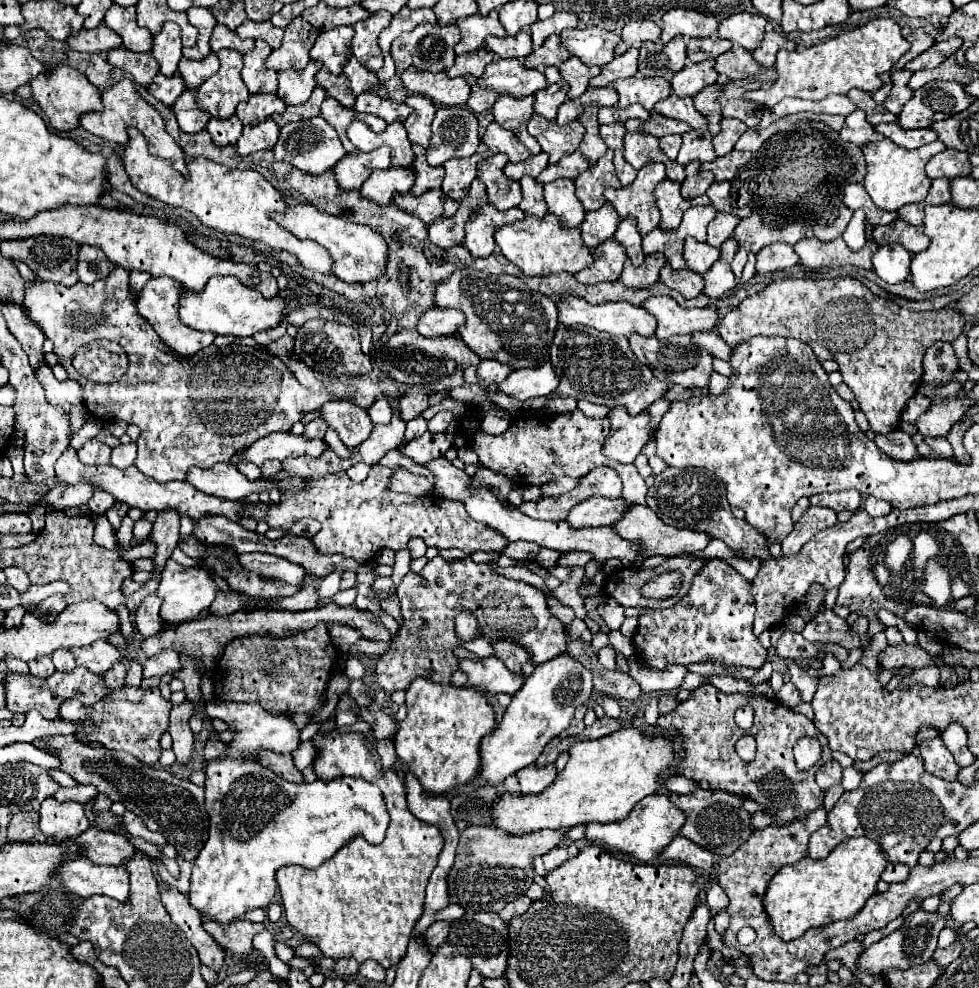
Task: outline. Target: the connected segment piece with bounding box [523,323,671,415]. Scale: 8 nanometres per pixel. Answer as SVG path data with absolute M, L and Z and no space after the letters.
M559 323L551 343L551 365L555 367L555 375L559 375L559 387L549 397L545 395L525 401L525 411L541 411L547 399L553 397L573 397L577 401L587 399L609 409L615 405L623 405L629 415L639 415L671 387L671 383L657 381L651 369L635 359L625 337L621 339L603 335L601 331L595 331L591 327L561 327Z

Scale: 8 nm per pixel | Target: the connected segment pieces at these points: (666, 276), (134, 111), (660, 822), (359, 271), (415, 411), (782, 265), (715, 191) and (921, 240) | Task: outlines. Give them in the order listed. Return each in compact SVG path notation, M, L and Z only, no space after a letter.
M665 265L661 269L661 281L671 287L671 289L677 289L679 293L683 293L687 299L691 297L697 297L701 291L703 291L703 277L695 271L689 271L689 269L671 269L669 265Z
M123 79L117 85L113 85L111 89L101 91L101 97L103 97L103 105L105 105L105 109L101 113L85 113L85 115L81 115L81 125L89 133L93 133L93 135L97 135L97 137L101 137L105 141L115 141L117 145L125 147L129 143L127 129L133 127L133 129L137 129L137 131L141 131L145 135L145 139L149 143L151 155L157 155L157 157L167 159L167 161L173 161L173 167L177 171L181 171L183 175L187 175L187 165L185 165L185 159L183 159L183 149L165 131L165 123L163 123L161 115L147 101L141 99L141 95L135 91L135 87L133 87L133 83L129 79Z
M649 795L647 799L639 801L631 815L625 821L619 823L587 823L585 825L585 839L589 843L603 843L611 849L617 849L625 855L631 855L637 861L649 861L655 855L661 853L661 849L675 837L679 835L679 827L685 823L683 811L679 811L667 795Z
M285 199L285 201L287 201L289 209L285 213L273 215L273 219L279 221L279 225L283 225L287 231L297 235L299 239L311 239L311 241L323 245L329 251L329 255L333 257L333 273L339 279L343 279L347 283L369 283L383 275L383 271L387 267L389 247L379 233L371 231L371 227L367 227L367 225L357 225L357 223L339 219L335 215L323 213L323 211L315 209L313 205L303 205L293 199Z
M417 385L417 387L413 387L413 389L409 389L405 393L405 397L401 399L399 407L401 407L401 417L405 421L421 417L423 411L429 407L429 395L423 391L421 385Z
M775 243L757 253L757 273L761 275L781 271L797 263L799 263L799 257L789 243Z
M721 181L721 183L713 183L707 189L707 197L711 199L713 207L717 211L725 211L725 213L733 213L737 217L747 217L751 213L751 207L743 207L743 211L739 211L739 207L733 207L733 199L731 199L731 181Z
M897 219L895 223L889 223L889 225L873 227L873 239L879 245L899 243L899 245L907 247L909 253L919 253L919 251L927 249L927 245L929 245L929 237L923 233L923 225L913 227L913 225L905 223L903 219Z

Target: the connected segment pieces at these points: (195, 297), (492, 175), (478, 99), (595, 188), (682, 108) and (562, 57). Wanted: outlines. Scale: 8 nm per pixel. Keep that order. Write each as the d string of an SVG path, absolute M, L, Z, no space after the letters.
M215 275L207 281L203 291L181 289L181 309L179 319L183 325L193 327L197 331L211 331L217 335L233 335L233 337L251 337L257 331L265 331L283 321L285 303L279 297L265 299L255 289L241 285L235 277Z
M497 153L493 157L487 157L477 167L477 179L485 183L489 203L497 207L499 211L517 207L521 201L521 187L517 181L511 181L505 177L503 167L507 165L507 155Z
M465 75L465 81L469 83L471 87L471 97L467 101L467 107L475 113L481 113L481 111L489 111L497 99L497 93L491 91L491 89L481 89L477 85L477 79L473 75Z
M607 149L607 153L593 165L589 165L587 171L583 171L577 179L575 179L575 187L577 187L577 197L583 203L585 211L595 211L599 207L603 207L605 197L603 191L607 187L619 189L621 183L615 177L615 167L613 167L613 151Z
M669 95L667 99L659 101L653 107L655 113L659 115L667 115L669 119L677 119L677 121L685 121L687 125L691 125L693 129L705 129L707 127L707 119L697 113L697 109L693 107L693 97L677 97L677 95Z
M551 35L539 49L531 51L531 55L525 57L525 67L529 69L539 69L543 71L549 65L559 67L563 61L567 61L571 55L567 49L561 47L559 35Z

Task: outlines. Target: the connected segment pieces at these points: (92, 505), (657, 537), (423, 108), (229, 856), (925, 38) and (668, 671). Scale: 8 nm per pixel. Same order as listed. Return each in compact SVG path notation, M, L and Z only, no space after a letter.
M95 491L95 495L91 497L91 501L87 503L87 507L89 507L89 511L93 511L93 513L105 513L105 511L109 511L113 505L115 505L115 497L113 495L107 495L105 491Z
M631 505L621 515L621 519L617 519L613 523L613 529L623 539L627 539L631 543L639 543L639 555L641 557L651 557L651 555L673 557L673 555L681 555L681 553L695 553L699 549L705 549L709 545L709 541L711 541L711 537L705 535L705 533L697 533L697 531L691 531L691 529L677 529L677 527L671 527L671 525L665 525L655 515L655 511L651 511L649 507L641 507L641 505Z
M413 95L405 99L405 105L409 105L413 109L413 113L407 117L407 121L403 121L409 141L417 143L421 147L429 145L431 139L431 121L435 115L435 107L429 99L421 97L421 95Z
M219 699L207 701L205 713L213 719L227 721L231 729L239 731L239 735L231 741L231 751L227 753L227 757L213 759L205 767L207 775L205 807L211 819L211 827L209 827L209 839L193 863L191 893L189 893L191 907L195 907L205 919L217 921L219 925L227 925L257 907L265 909L273 901L273 895L277 891L275 871L283 863L295 863L311 869L319 867L323 861L335 855L335 851L339 851L355 835L363 835L369 843L383 841L385 829L389 825L389 815L379 787L353 777L335 779L331 783L313 781L297 785L279 779L271 769L265 769L255 761L243 759L245 755L243 751L247 753L255 753L257 749L271 749L275 753L295 751L299 745L299 731L291 723L289 715L269 713L257 703L227 703Z
M913 31L909 37L907 37L907 41L909 41L909 51L893 65L893 69L891 71L895 71L895 69L903 69L905 67L905 63L907 61L911 61L913 57L917 57L919 53L923 53L925 49L929 49L931 45L933 45L933 39L927 35L927 33L923 33L923 31Z
M637 655L629 657L629 675L641 685L643 693L653 693L653 691L677 691L685 679L685 675L689 673L687 667L679 667L679 665L671 665L665 667L663 671L653 671L649 667L645 667Z

